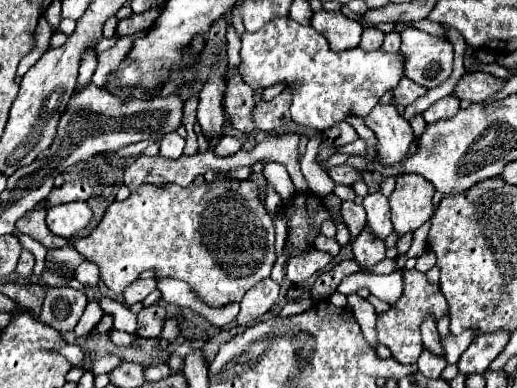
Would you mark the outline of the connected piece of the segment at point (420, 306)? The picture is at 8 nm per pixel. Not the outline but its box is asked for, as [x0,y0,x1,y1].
[378,270,448,364]

